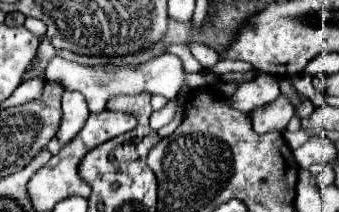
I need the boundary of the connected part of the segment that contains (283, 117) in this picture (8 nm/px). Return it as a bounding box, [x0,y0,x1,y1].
[252,96,294,134]

